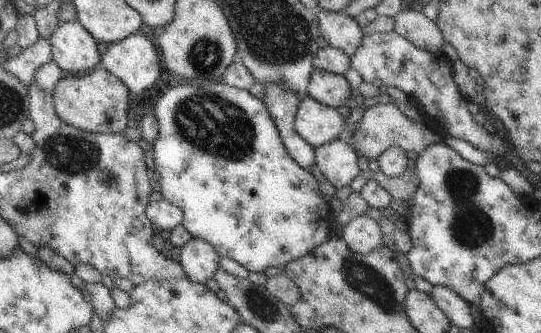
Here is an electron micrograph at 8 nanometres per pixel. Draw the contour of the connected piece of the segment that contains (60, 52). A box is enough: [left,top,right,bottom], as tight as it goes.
[51,19,102,75]

